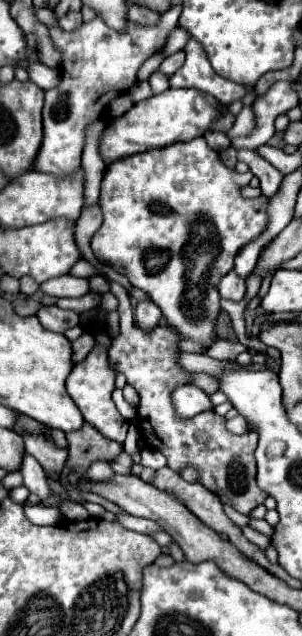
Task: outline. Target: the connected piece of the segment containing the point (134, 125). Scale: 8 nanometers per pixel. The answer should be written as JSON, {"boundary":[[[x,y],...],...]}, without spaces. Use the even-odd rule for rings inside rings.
{"boundary":[[[167,89],[161,95],[153,95],[141,103],[135,103],[123,117],[117,117],[101,137],[101,155],[109,165],[125,155],[135,155],[145,149],[165,147],[177,141],[191,141],[209,129],[227,133],[233,123],[235,115],[211,95],[199,89]]]}

